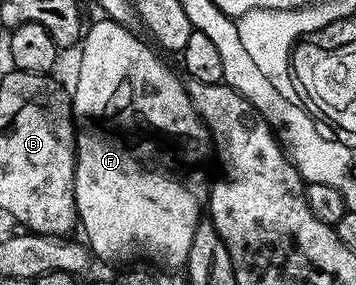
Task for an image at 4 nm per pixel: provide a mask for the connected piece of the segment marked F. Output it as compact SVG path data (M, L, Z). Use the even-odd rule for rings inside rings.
M100 18L97 24L89 23L79 45L80 69L76 72L76 89L71 89L72 114L76 134L76 169L74 170L74 202L79 227L84 227L83 239L86 241L91 255L100 260L145 260L148 264L157 264L160 268L183 269L188 262L190 242L194 242L194 230L202 223L206 212L206 201L210 191L207 183L200 181L196 172L188 167L196 164L210 152L208 128L202 118L194 110L192 100L188 97L185 81L175 76L162 61L156 57L157 51L151 43L143 44L131 28L123 28L113 20Z

